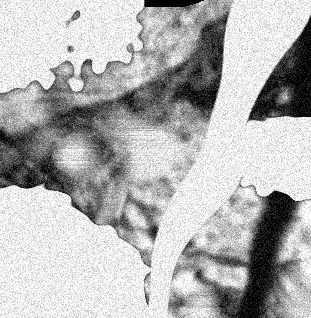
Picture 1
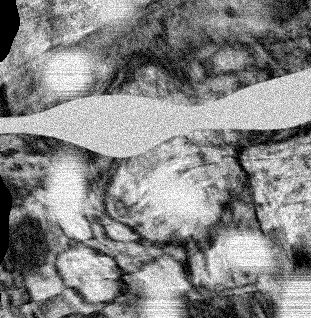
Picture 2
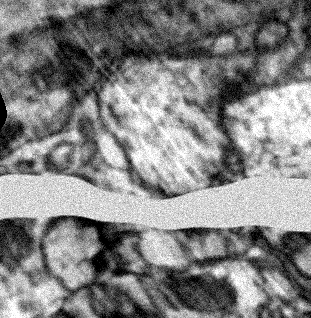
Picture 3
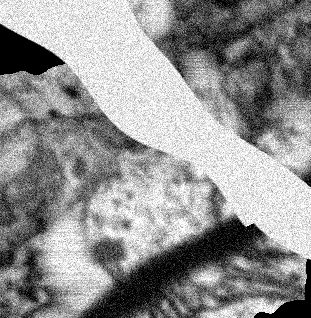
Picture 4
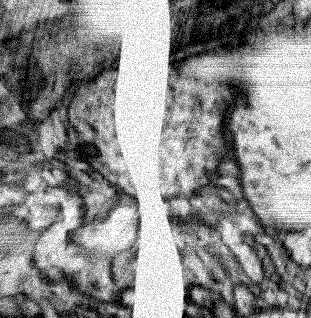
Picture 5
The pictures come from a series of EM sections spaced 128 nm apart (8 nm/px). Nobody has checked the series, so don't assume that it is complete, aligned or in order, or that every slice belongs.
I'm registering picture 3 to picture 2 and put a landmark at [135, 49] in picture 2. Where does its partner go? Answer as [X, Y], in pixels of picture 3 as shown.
[129, 40]

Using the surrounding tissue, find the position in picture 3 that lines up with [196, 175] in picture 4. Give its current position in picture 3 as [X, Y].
[196, 99]

